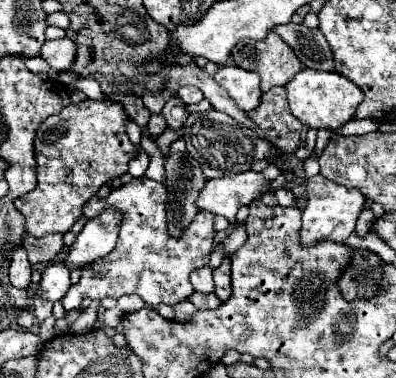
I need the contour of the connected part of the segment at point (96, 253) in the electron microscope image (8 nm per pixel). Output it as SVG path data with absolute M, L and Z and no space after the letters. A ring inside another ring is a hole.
M108 209L106 213L100 213L98 217L86 221L84 229L70 245L68 255L62 263L72 271L76 267L84 267L106 257L116 245L120 223L122 217L114 209Z

